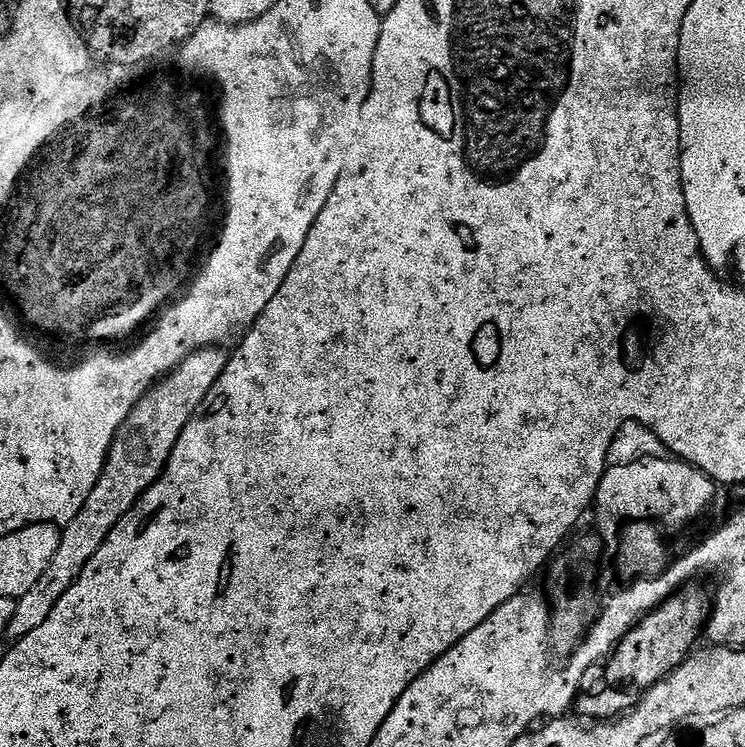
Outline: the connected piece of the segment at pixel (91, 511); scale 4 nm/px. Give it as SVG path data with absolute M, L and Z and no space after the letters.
M213 346L190 354L164 379L157 380L137 402L134 410L130 410L110 446L98 486L90 490L86 506L82 506L71 523L65 525L54 561L50 562L38 584L17 600L14 618L6 633L9 641L15 642L38 630L50 618L59 598L77 581L78 575L86 568L86 562L90 562L102 542L106 542L110 530L114 530L120 519L140 501L141 494L160 479L182 430L186 430L186 422L190 422L198 406L202 406L206 394L210 394L214 382L218 382L222 370L226 370L229 353L224 351L223 347Z

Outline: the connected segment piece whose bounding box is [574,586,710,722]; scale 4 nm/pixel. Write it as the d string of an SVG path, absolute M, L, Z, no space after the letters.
M696 586L685 587L679 594L669 596L620 639L615 652L607 661L608 669L604 672L608 679L608 688L602 689L597 696L581 695L577 699L574 708L581 712L581 717L599 722L624 715L648 689L671 674L682 661L692 655L697 647L696 639L705 631L710 615L709 593L707 596L702 589L692 587Z

